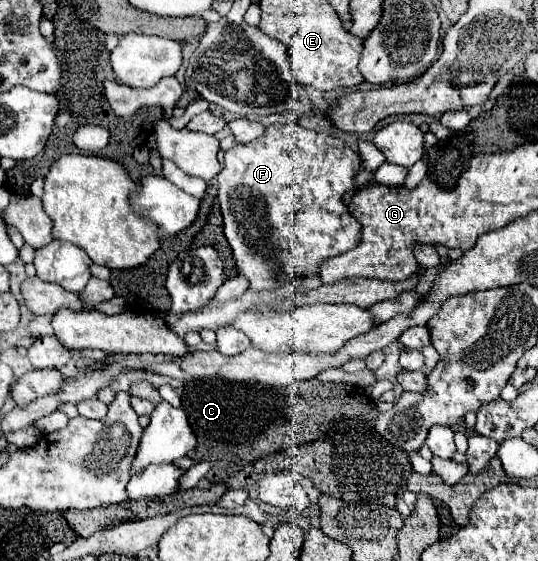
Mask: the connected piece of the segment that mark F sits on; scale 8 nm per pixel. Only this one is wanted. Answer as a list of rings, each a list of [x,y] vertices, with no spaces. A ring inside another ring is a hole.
[[[291,123],[269,125],[259,139],[233,145],[225,153],[225,167],[217,177],[225,237],[233,249],[239,273],[251,283],[249,289],[273,291],[307,271],[317,275],[321,261],[357,247],[361,239],[361,225],[355,217],[351,217],[341,199],[347,191],[355,189],[357,173],[359,155],[343,139],[307,131]]]

